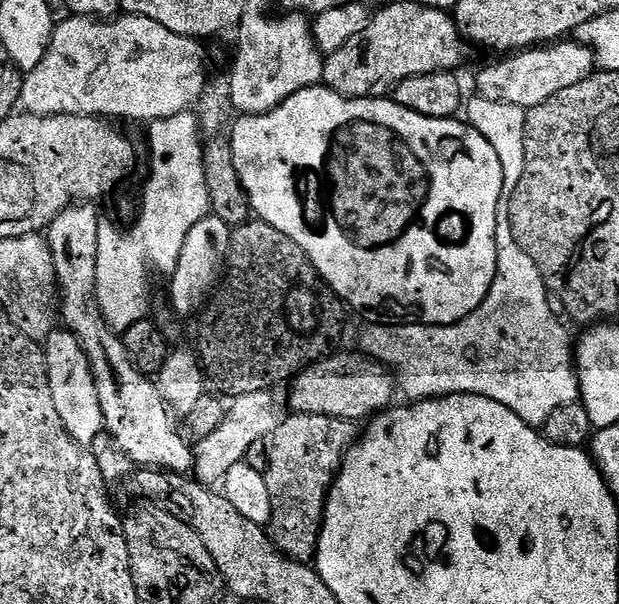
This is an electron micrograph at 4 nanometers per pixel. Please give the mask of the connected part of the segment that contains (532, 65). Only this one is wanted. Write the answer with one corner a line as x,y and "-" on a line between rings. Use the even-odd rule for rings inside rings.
556,41
549,47
541,45
501,59
504,59
501,63
492,63
477,73
475,94
486,101
506,101
506,105
525,109
542,105
542,101
550,101
554,93
562,93
562,89
578,85
578,81
592,74
597,66
592,50
575,41

